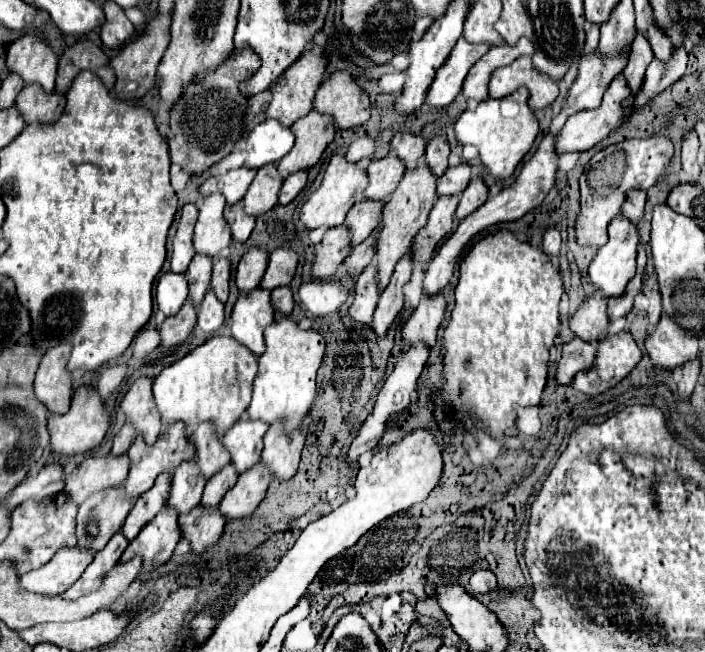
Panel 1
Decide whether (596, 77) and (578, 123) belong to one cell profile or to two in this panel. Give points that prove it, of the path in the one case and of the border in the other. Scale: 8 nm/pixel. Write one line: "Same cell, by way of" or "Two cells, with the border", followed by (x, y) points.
Two cells, with the border (568, 117), (581, 110), (599, 107), (613, 78), (617, 74), (622, 73)

